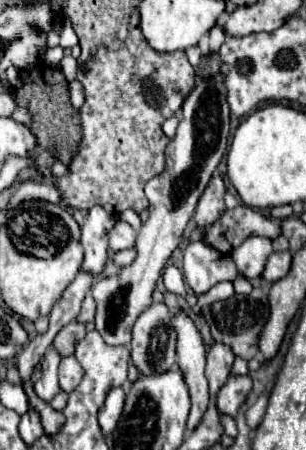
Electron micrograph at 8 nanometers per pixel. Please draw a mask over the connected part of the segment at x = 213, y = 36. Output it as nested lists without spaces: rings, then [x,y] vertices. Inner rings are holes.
[[[215,25],[215,27],[211,29],[211,33],[209,33],[209,39],[211,39],[211,43],[209,43],[209,51],[211,51],[211,53],[217,53],[219,47],[223,45],[223,41],[225,41],[225,33],[223,33],[223,29],[221,29],[219,25]]]

